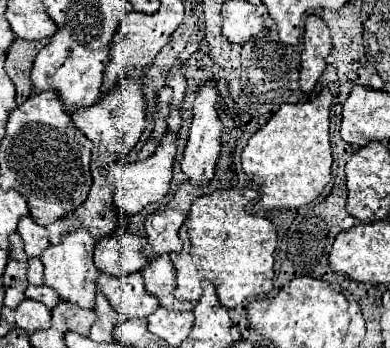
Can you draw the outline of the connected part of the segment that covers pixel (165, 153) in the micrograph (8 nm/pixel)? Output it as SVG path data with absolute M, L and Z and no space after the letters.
M166 75L166 85L172 87L174 91L170 112L166 121L168 121L168 133L164 135L160 147L156 149L156 153L144 161L136 161L136 163L112 163L108 167L108 181L110 185L114 187L114 199L116 199L116 205L118 209L124 213L124 215L136 215L140 213L148 203L156 203L160 201L168 189L170 189L170 179L172 179L172 163L174 163L174 155L176 155L175 140L178 136L178 132L182 126L182 117L180 104L184 99L187 90L187 81L184 75Z

